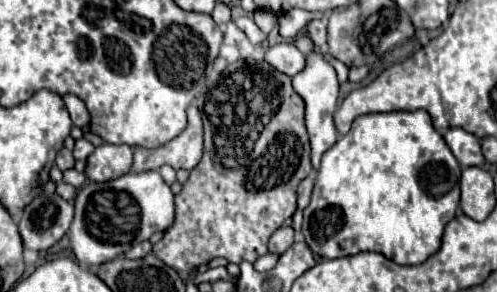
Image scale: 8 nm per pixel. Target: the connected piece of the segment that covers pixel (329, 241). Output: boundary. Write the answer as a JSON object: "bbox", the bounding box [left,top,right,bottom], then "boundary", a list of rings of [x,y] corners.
{"bbox":[302,110,462,266],"boundary":[[[416,110],[416,112],[386,112],[386,114],[358,116],[354,120],[350,132],[346,136],[338,138],[338,142],[330,150],[326,150],[324,156],[322,156],[318,178],[316,178],[316,184],[314,184],[314,190],[312,190],[312,200],[304,208],[304,222],[302,222],[304,240],[314,254],[318,254],[320,258],[328,258],[328,260],[354,256],[358,252],[378,252],[378,254],[382,254],[382,256],[386,256],[386,258],[390,258],[390,260],[394,260],[396,264],[402,264],[402,266],[422,264],[428,256],[432,256],[440,250],[444,228],[446,228],[448,220],[452,220],[456,216],[458,200],[460,200],[460,172],[462,172],[460,164],[456,162],[454,154],[446,146],[442,134],[434,130],[428,112]]]}

